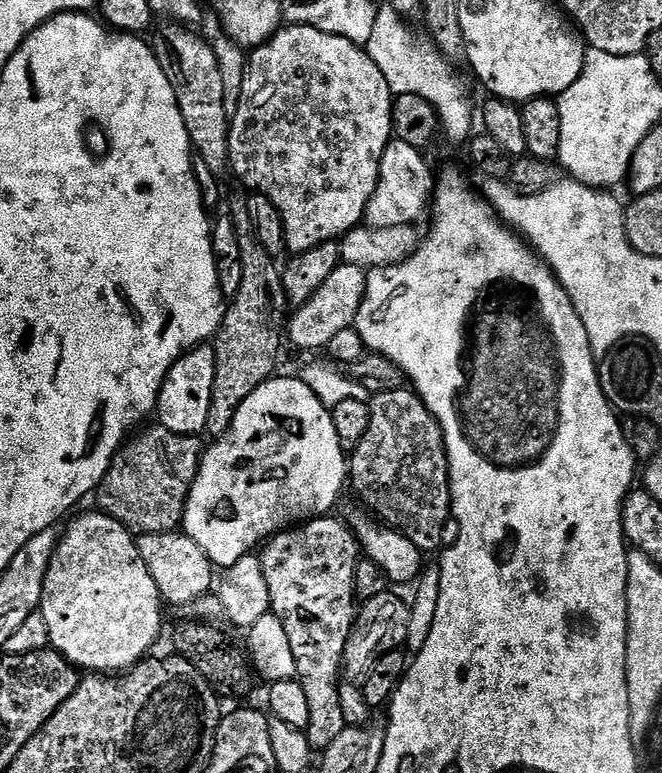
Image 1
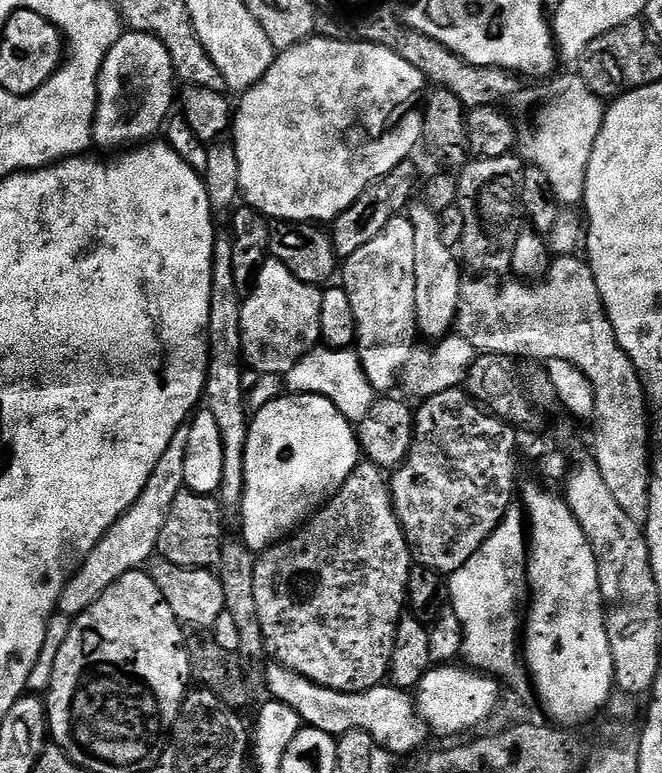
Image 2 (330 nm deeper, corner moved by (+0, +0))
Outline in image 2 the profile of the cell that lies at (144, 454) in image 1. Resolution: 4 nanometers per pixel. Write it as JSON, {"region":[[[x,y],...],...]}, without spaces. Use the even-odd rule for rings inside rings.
{"region":[[[187,490],[180,492],[170,506],[166,526],[158,538],[156,551],[159,559],[174,562],[183,568],[215,569],[220,563],[220,545],[225,541],[225,517],[216,496],[199,496]]]}

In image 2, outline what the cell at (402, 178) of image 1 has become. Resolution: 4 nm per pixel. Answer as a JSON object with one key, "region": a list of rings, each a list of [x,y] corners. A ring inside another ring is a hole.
{"region":[[[401,214],[390,218],[382,229],[382,234],[371,242],[366,242],[362,250],[347,257],[342,264],[342,286],[350,298],[350,310],[356,323],[354,351],[360,357],[362,370],[377,394],[388,394],[392,387],[396,388],[401,379],[401,372],[410,358],[415,340],[418,340],[416,326],[416,307],[414,306],[414,226],[407,215]]]}

